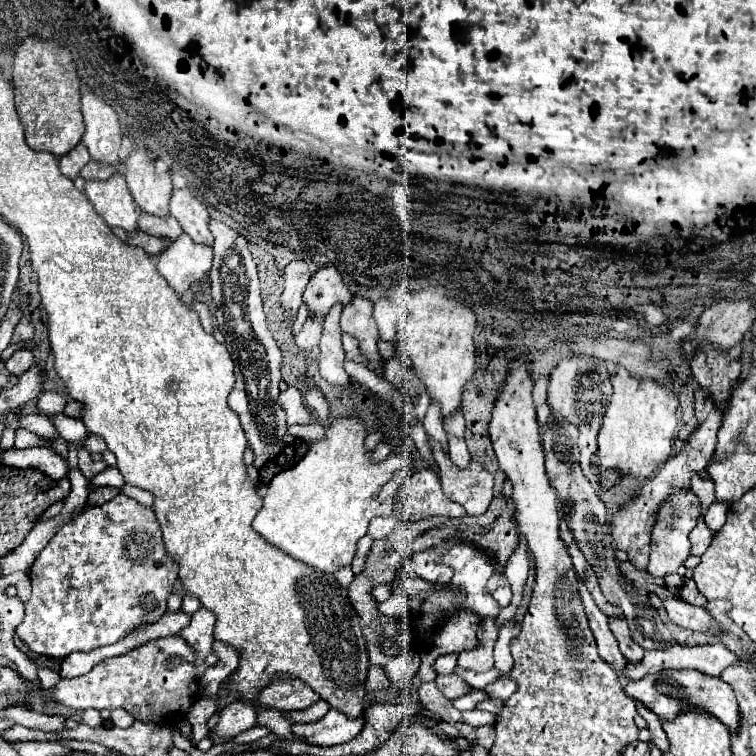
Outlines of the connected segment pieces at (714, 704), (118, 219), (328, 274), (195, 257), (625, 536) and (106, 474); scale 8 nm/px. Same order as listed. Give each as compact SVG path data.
M669 670L663 678L661 672L645 676L637 682L625 684L625 694L633 700L641 700L649 710L657 712L661 720L675 720L681 712L687 710L705 710L713 718L721 720L723 726L729 728L729 732L737 732L741 726L741 710L735 698L735 692L731 684L723 682L719 676L707 676L697 670Z
M113 174L105 182L87 180L85 194L107 226L123 228L125 232L137 230L137 218L141 216L141 210L137 204L133 204L133 196L129 196L127 182L121 174Z
M325 266L313 274L303 294L303 304L313 318L325 318L333 304L347 306L353 300L341 274L333 266Z
M181 234L179 240L175 240L165 252L161 252L157 272L179 296L183 296L193 280L199 280L211 270L211 260L211 248L195 244L189 236Z
M713 410L707 420L703 422L701 428L697 428L693 432L693 436L689 438L687 442L687 448L677 454L675 458L671 458L659 472L657 476L653 476L649 482L645 482L641 488L639 488L639 494L637 498L633 498L625 508L621 508L613 518L611 518L611 534L613 534L613 540L617 544L619 550L627 552L629 556L629 562L639 568L639 570L645 570L647 568L647 562L649 562L649 542L651 542L651 530L653 530L653 524L657 520L657 514L659 514L659 508L673 496L673 494L679 494L683 490L691 490L691 480L693 476L699 476L707 464L709 464L709 458L713 456L715 452L715 444L717 444L717 430L721 426L721 420L723 420L723 414L719 410Z
M107 467L92 478L92 483L96 487L111 486L120 489L126 484L126 481L116 467Z

